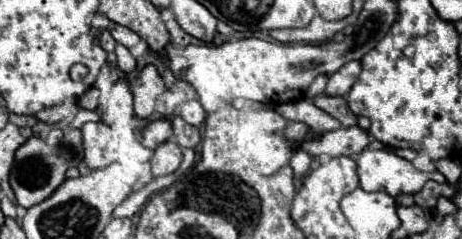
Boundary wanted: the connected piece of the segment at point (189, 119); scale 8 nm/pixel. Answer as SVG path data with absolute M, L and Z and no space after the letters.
M187 100L187 102L181 106L179 116L181 116L187 124L191 124L191 126L201 126L203 120L205 120L205 116L207 116L207 112L203 110L203 106L201 106L199 100Z

